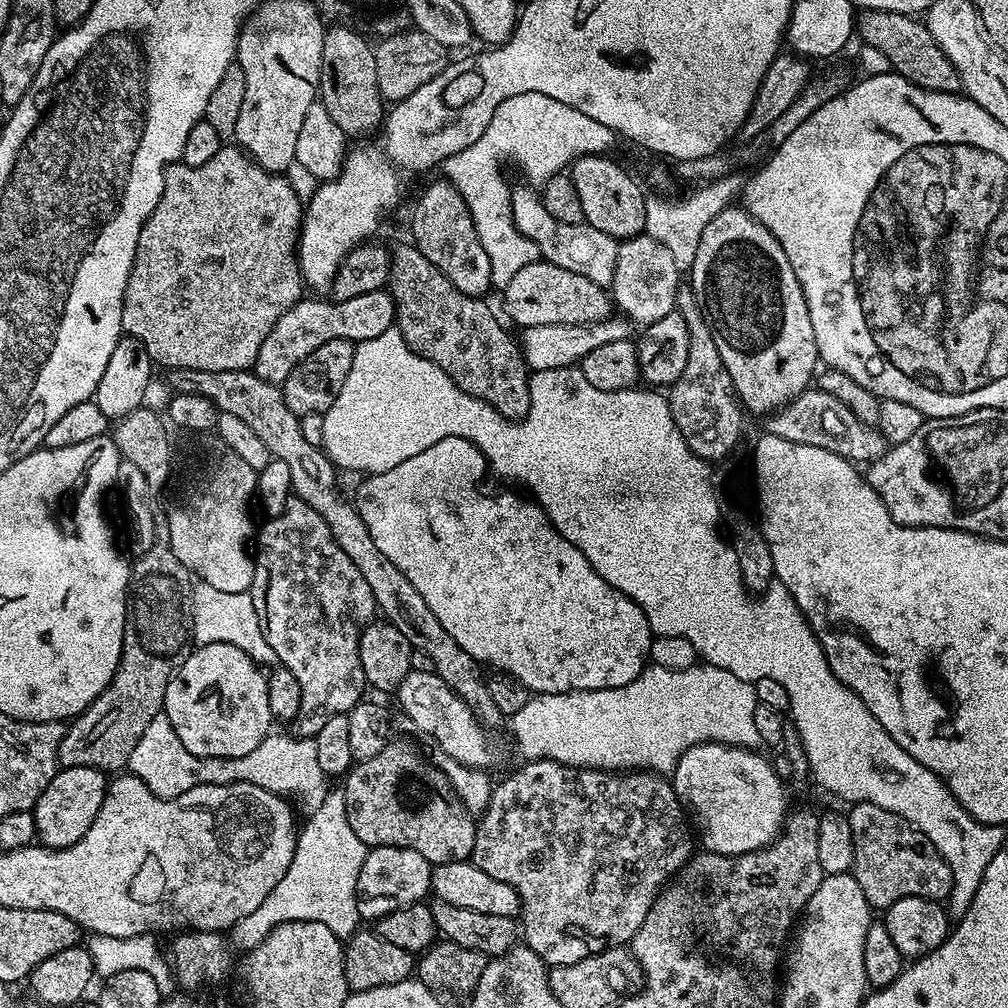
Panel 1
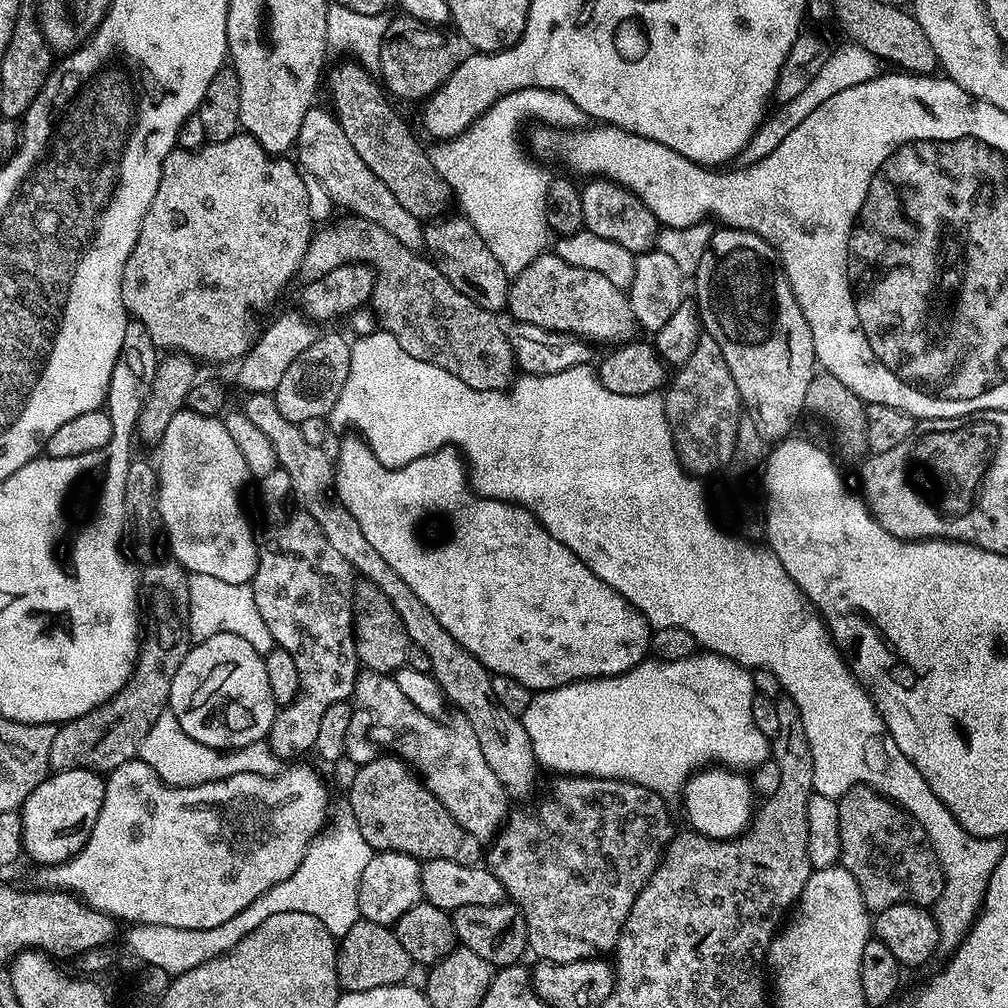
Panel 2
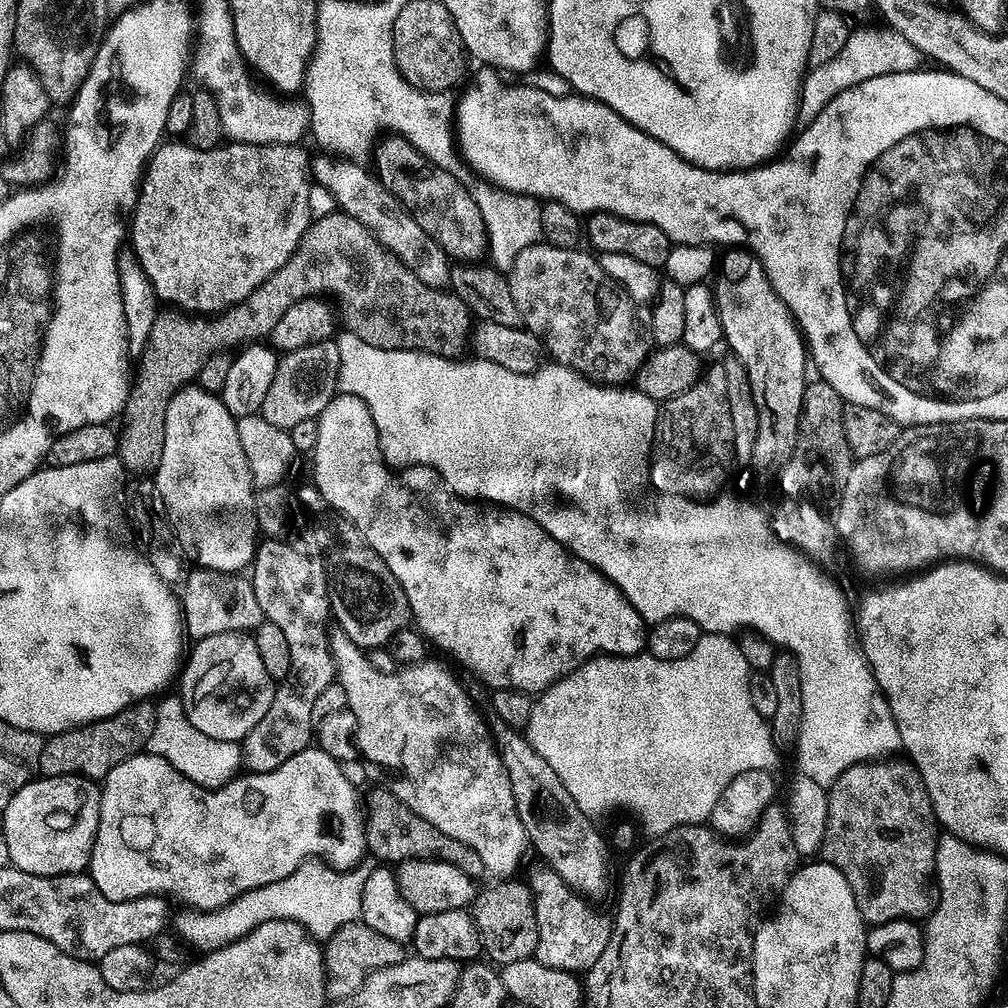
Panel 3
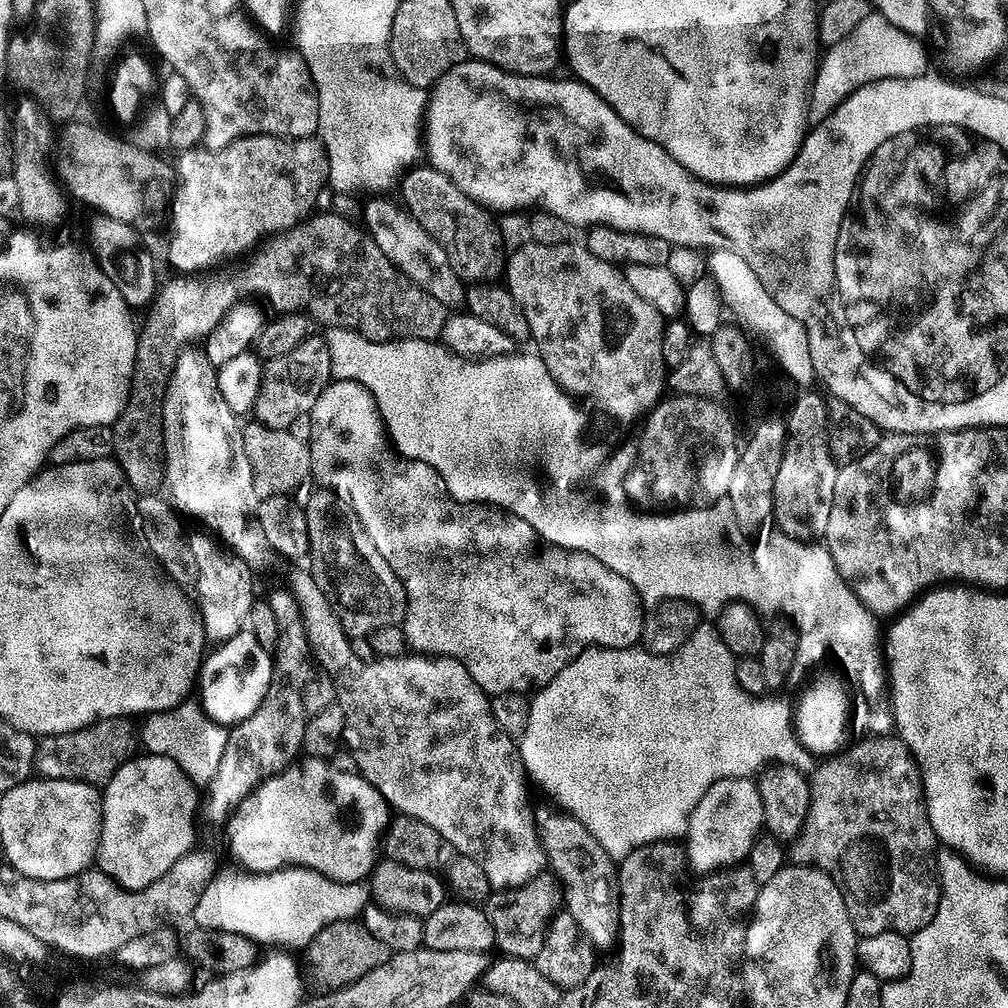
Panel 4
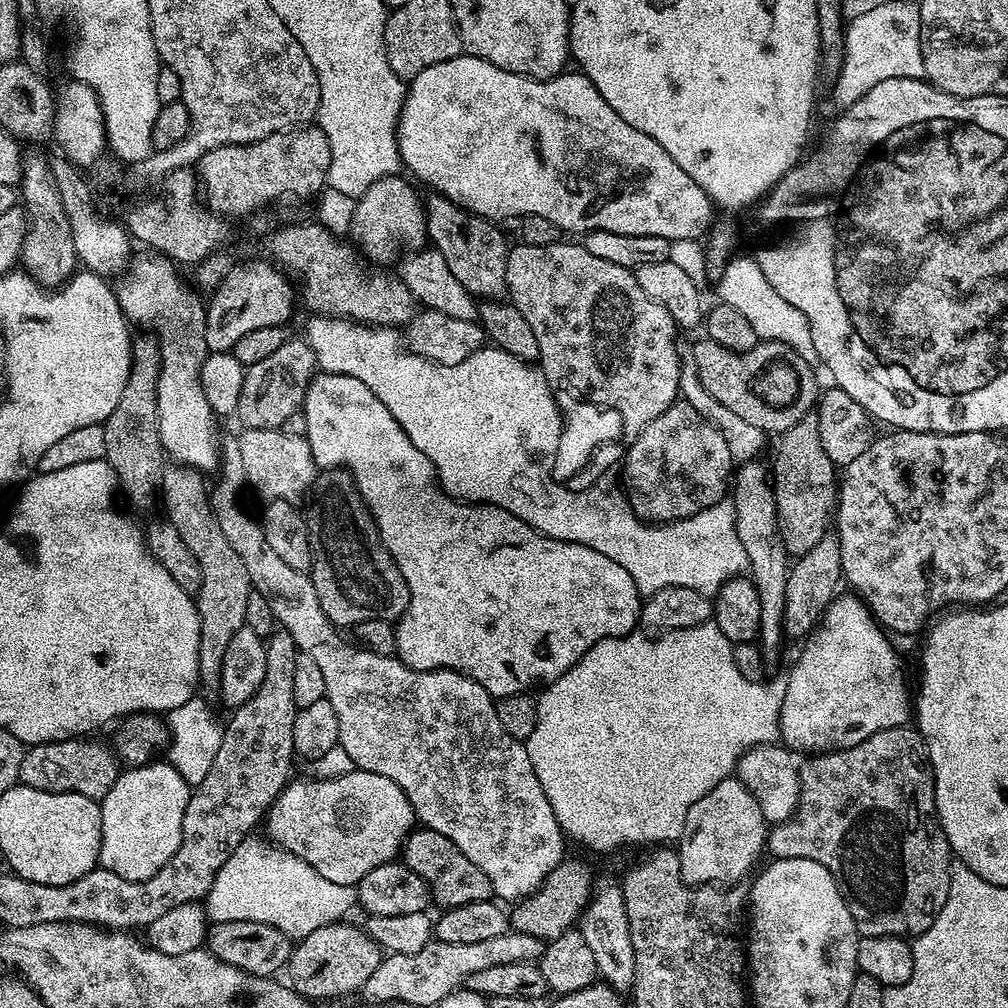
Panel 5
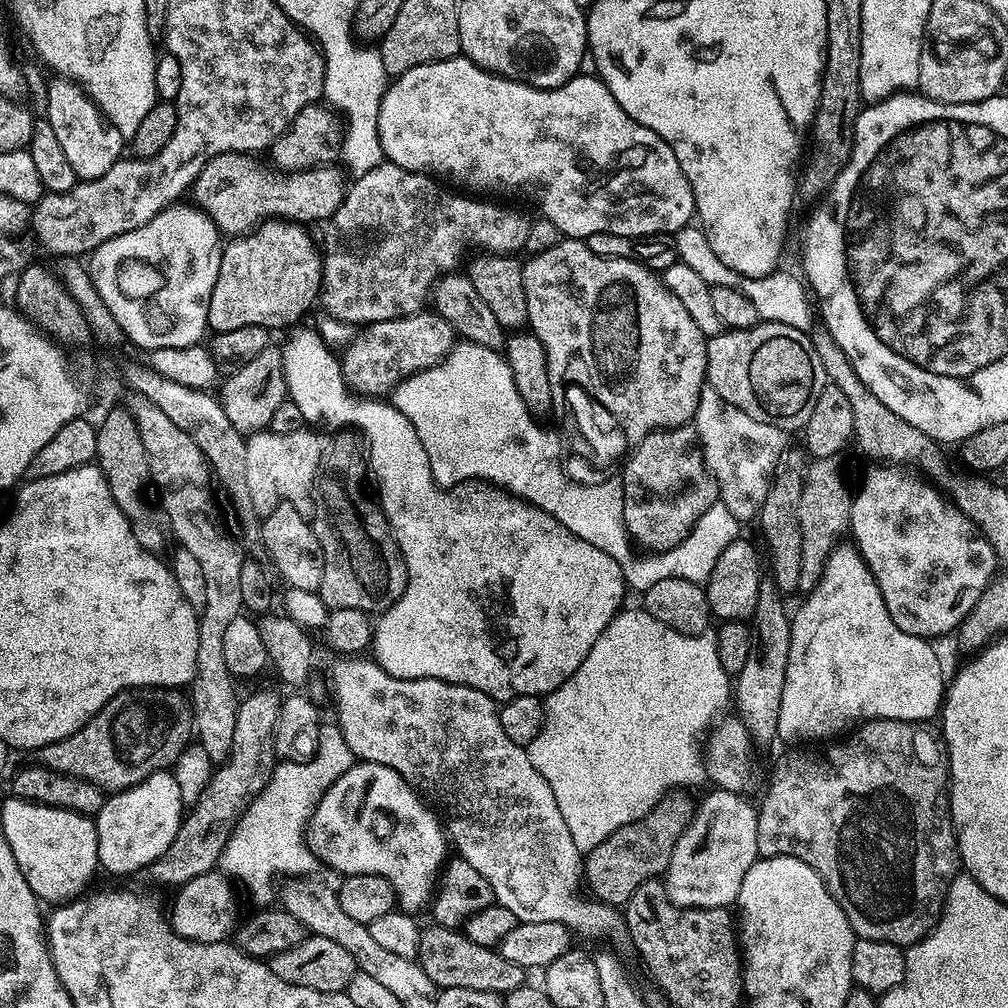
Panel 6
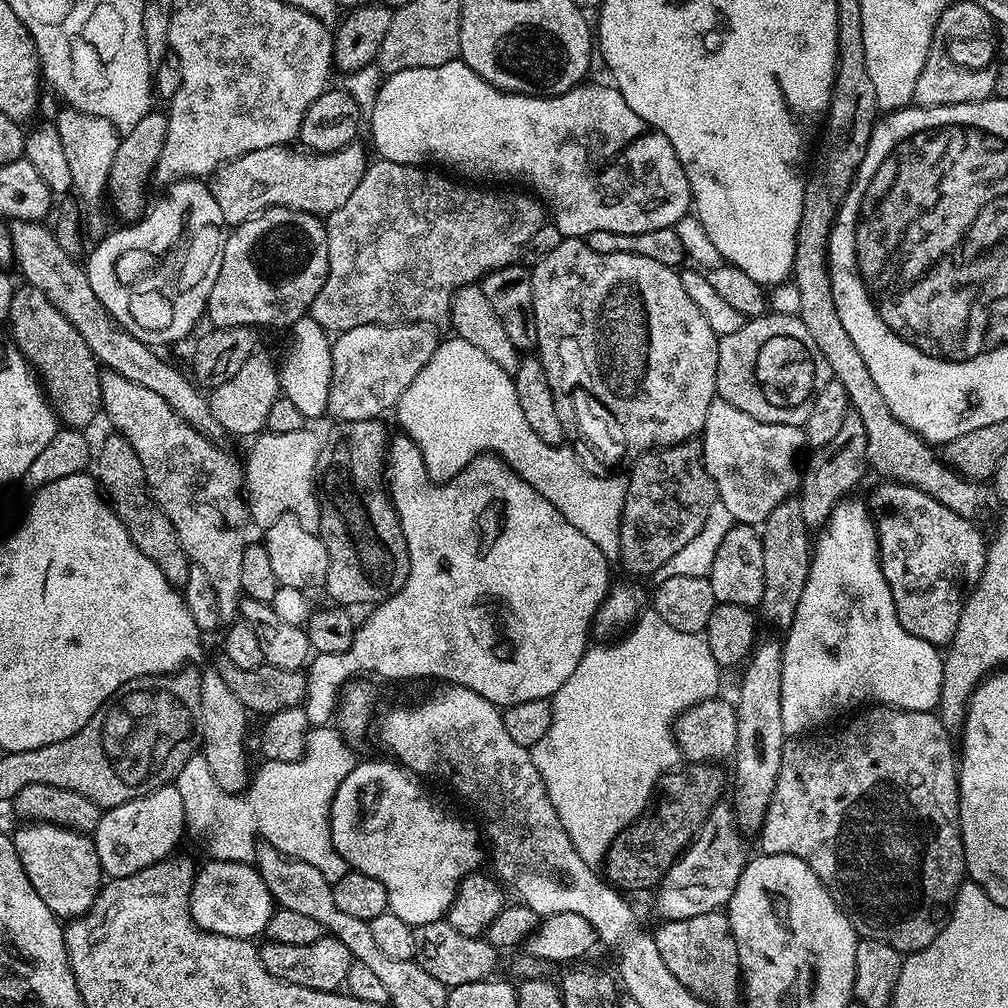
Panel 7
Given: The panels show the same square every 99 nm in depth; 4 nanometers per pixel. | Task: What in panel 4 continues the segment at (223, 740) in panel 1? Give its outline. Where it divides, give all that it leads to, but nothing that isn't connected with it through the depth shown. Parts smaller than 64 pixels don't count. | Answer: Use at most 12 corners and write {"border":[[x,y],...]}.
{"border":[[250,630],[200,663],[209,720],[250,718],[272,685],[273,657]]}

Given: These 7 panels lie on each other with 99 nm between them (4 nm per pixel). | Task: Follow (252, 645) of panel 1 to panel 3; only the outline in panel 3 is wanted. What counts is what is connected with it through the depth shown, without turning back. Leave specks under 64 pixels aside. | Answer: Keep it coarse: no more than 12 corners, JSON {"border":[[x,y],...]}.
{"border":[[195,567],[180,594],[193,641],[255,631],[251,579]]}

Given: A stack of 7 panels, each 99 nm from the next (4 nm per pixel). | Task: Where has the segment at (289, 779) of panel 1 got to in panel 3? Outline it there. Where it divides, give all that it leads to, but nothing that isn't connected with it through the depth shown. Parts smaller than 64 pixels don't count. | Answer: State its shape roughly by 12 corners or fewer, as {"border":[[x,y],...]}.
{"border":[[179,695],[156,704],[147,751],[203,788],[245,763],[234,740],[190,726]]}

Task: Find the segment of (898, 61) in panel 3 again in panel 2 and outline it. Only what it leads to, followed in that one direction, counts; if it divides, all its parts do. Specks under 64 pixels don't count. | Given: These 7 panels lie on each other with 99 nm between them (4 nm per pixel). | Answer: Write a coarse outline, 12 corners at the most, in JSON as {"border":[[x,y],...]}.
{"border":[[837,43],[798,98],[765,115],[736,156],[754,166],[822,102],[881,75],[870,50]]}

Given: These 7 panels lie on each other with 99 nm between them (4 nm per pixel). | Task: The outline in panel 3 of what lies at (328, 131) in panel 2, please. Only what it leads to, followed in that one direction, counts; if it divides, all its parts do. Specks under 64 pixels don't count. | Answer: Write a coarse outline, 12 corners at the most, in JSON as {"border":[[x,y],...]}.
{"border":[[313,155],[310,176],[428,288],[450,257],[352,158]]}

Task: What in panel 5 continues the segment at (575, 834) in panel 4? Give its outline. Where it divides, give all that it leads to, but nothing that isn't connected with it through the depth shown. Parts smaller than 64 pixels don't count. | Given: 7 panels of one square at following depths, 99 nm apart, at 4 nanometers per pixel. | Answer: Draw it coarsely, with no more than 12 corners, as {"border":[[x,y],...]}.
{"border":[[604,878],[580,919],[597,975],[633,986],[624,892]]}

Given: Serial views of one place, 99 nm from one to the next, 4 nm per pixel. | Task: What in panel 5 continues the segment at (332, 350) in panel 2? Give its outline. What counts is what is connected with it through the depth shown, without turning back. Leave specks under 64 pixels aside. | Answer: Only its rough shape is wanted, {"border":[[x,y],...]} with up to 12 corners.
{"border":[[307,339],[246,369],[235,415],[283,429],[317,375]]}

